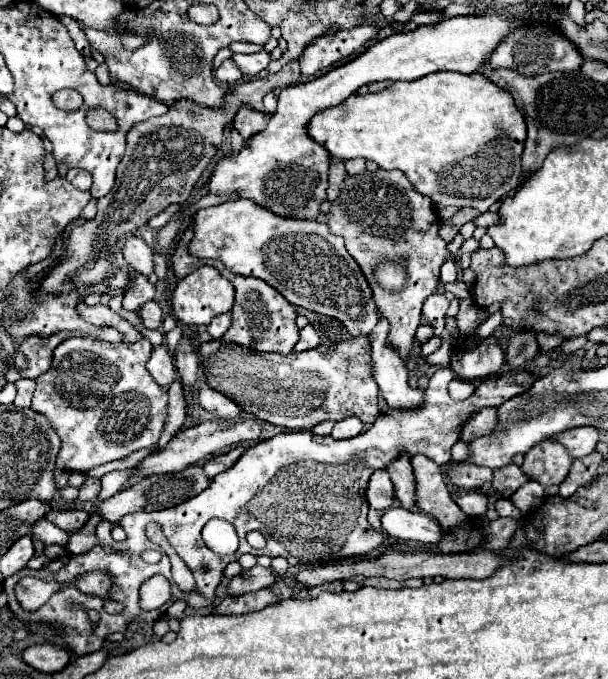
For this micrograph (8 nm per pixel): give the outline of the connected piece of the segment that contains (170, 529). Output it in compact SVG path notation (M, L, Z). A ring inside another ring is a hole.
M440 368L432 378L430 378L430 384L424 392L424 402L422 406L418 406L416 410L388 410L386 414L380 414L376 418L376 422L372 424L372 428L368 428L366 432L362 432L360 436L352 438L352 440L334 440L332 436L318 436L310 430L306 432L286 432L286 434L278 434L274 438L268 438L264 442L258 442L256 446L248 448L234 466L230 466L228 470L220 472L216 478L212 478L210 486L200 492L198 496L190 498L188 502L182 502L174 508L166 508L166 510L160 510L160 512L136 512L136 514L128 514L124 516L118 524L124 528L126 532L126 540L124 542L116 542L112 536L110 536L110 530L114 524L110 522L100 522L96 526L96 538L98 538L98 544L86 552L86 554L66 554L66 566L62 566L60 570L54 570L54 566L44 566L40 570L32 570L32 568L24 568L20 572L16 572L14 576L6 578L2 582L2 590L6 592L8 596L8 608L14 612L14 616L24 622L24 624L30 624L30 622L44 622L44 624L50 624L60 640L76 654L76 656L86 656L86 654L92 654L96 650L102 648L104 640L114 634L114 632L126 632L126 626L132 618L144 618L146 622L154 622L158 618L162 618L168 610L168 606L176 600L184 600L188 606L192 608L202 608L202 606L210 606L212 600L214 600L214 592L216 592L216 586L222 578L222 572L226 568L228 562L234 562L238 560L242 554L246 552L252 552L256 556L282 556L286 558L292 566L298 566L298 564L312 564L312 562L320 562L320 564L326 564L326 562L338 562L338 560L348 560L348 558L358 558L358 556L366 556L370 554L372 550L376 550L382 542L384 542L384 536L370 526L370 522L366 520L366 514L368 514L368 502L366 502L366 488L368 488L368 478L376 472L376 470L384 470L388 468L390 462L394 462L400 452L406 452L408 456L416 456L416 454L424 454L428 456L430 460L434 460L436 464L446 464L450 462L450 448L452 444L458 440L460 436L460 428L462 424L468 420L468 414L472 414L474 410L480 410L484 406L500 406L504 400L512 398L512 396L518 396L522 392L526 392L532 382L536 380L536 376L528 374L526 370L524 372L504 372L504 374L498 374L498 376L492 376L488 380L482 380L476 388L476 392L458 402L458 400L452 400L450 392L448 392L448 384L452 380L452 370L450 368ZM212 518L222 518L226 522L230 522L238 536L240 536L240 548L236 550L236 554L232 556L222 556L222 554L216 554L212 552L204 540L202 540L202 528L208 520ZM150 522L156 522L166 540L170 542L170 546L176 550L176 554L186 562L186 566L192 570L194 574L194 580L196 580L196 590L194 592L182 592L176 582L172 580L172 574L170 574L170 562L166 562L166 554L164 554L164 560L158 562L158 564L148 564L142 560L142 552L146 548L156 548L162 552L162 548L158 544L154 544L148 536L146 536L146 526ZM250 530L258 530L264 538L266 538L266 548L262 550L254 550L248 542L246 542L246 534ZM90 570L108 570L114 574L114 586L112 586L112 600L124 604L124 610L120 614L108 614L104 610L104 600L102 598L92 598L92 596L86 596L82 594L80 590L72 588L72 586L64 586L62 590L54 592L52 598L36 612L26 612L18 606L18 600L14 596L14 586L20 578L24 576L34 576L34 578L40 578L40 580L56 580L56 582L72 582L78 574L84 574L84 572L90 572ZM154 574L164 574L170 584L172 584L172 598L168 604L164 604L160 610L152 610L152 612L146 612L140 608L140 602L138 602L138 590L142 586L142 582ZM72 604L84 604L86 608L92 608L92 610L98 610L100 612L100 620L94 624L86 612L82 610L76 610L72 608Z

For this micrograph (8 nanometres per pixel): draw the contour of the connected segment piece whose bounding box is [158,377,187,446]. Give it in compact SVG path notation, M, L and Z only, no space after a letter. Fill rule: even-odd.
M176 377L174 382L168 386L168 396L170 396L170 402L168 402L168 422L166 422L166 428L164 428L164 432L160 436L160 442L158 442L162 446L170 438L174 438L174 434L180 430L180 426L184 424L187 416L186 401L179 377Z

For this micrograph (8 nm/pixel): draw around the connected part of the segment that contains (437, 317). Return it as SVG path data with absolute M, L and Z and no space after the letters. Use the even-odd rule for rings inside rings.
M440 290L424 300L422 314L426 316L426 320L434 328L434 334L442 334L442 330L444 330L444 314L446 314L448 306L450 306L450 302L444 298L444 294Z

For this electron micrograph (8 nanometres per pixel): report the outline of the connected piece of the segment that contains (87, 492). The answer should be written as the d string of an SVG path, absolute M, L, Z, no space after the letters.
M86 478L86 482L82 484L80 488L80 500L88 502L88 500L94 500L100 492L100 480L98 478Z

